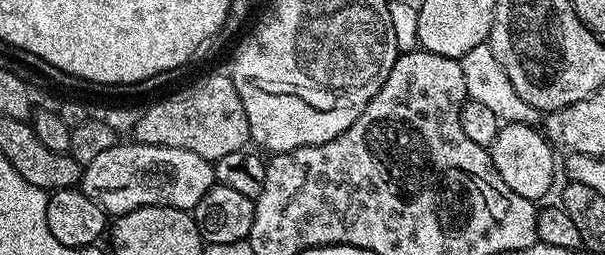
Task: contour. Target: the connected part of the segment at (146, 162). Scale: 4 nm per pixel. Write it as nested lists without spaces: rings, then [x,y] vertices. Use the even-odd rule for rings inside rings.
[[[135,140],[123,142],[106,148],[106,152],[99,156],[94,156],[94,160],[90,160],[83,167],[80,175],[80,191],[90,196],[90,200],[94,200],[94,204],[98,204],[98,208],[102,208],[109,216],[119,216],[147,206],[165,206],[191,212],[198,200],[202,200],[202,196],[206,196],[206,192],[210,192],[210,188],[217,185],[213,163],[198,156],[198,152],[190,152],[186,148],[155,146]]]

